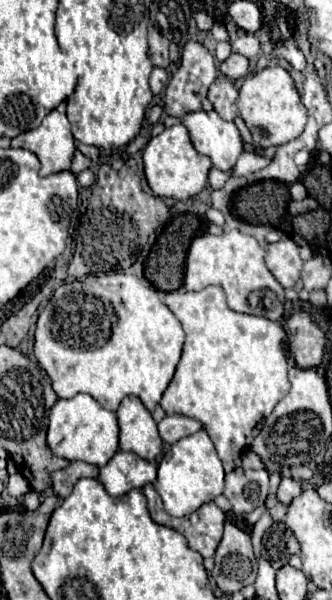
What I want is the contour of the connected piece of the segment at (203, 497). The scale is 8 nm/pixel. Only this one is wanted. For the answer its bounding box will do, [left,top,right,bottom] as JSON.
[156,430,224,516]

